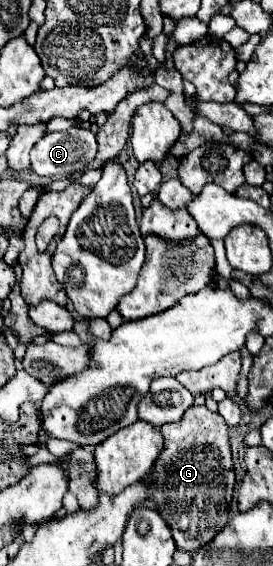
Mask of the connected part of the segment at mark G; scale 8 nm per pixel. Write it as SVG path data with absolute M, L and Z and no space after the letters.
M191 406L179 422L171 422L161 426L161 434L165 438L165 446L155 462L155 470L151 474L151 500L157 502L159 514L165 518L173 532L173 540L179 550L199 550L207 546L227 524L229 504L235 486L235 472L229 450L229 434L227 424L221 414L211 412L207 406Z

